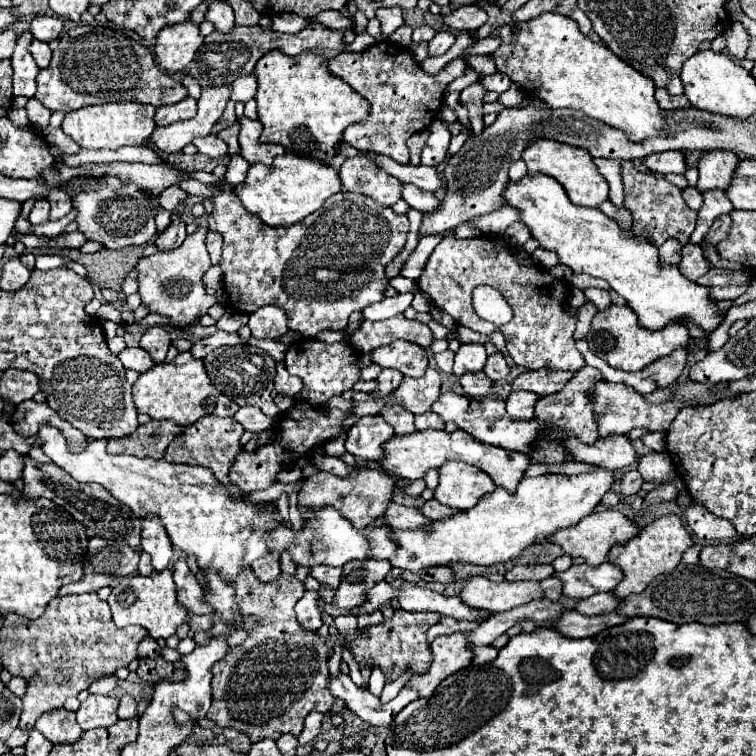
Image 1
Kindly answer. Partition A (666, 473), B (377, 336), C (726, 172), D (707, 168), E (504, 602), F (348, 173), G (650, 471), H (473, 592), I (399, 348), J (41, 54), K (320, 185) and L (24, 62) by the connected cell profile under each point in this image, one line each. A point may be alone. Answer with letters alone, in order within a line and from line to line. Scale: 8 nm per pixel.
A G
B
C D
E H
F
I
J
K
L

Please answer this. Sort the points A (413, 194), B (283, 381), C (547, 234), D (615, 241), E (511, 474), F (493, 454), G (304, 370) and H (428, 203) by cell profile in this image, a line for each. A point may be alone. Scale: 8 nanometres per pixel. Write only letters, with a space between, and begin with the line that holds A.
A H
B
C D
E F
G

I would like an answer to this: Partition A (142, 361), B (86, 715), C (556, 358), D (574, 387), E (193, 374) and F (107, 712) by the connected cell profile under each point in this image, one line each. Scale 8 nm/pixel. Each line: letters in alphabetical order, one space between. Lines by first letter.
A
B F
C
D
E

